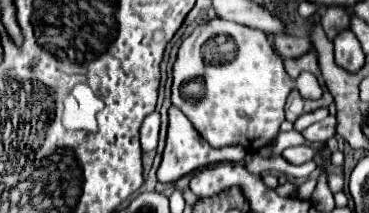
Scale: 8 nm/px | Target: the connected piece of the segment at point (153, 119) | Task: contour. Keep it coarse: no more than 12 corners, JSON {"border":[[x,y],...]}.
{"border":[[150,113],[140,127],[142,151],[156,149],[160,113]]}

